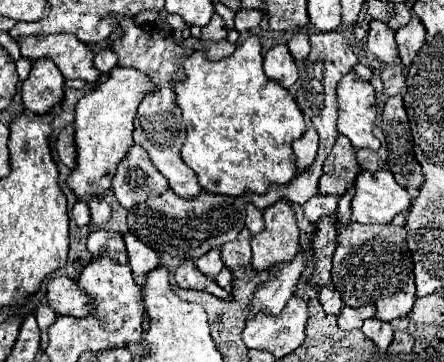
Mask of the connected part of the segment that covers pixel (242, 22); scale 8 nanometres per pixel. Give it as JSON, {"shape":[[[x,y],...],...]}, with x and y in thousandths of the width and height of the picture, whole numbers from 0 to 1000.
{"shape":[[[532,44],[532,83],[554,88],[563,77],[577,77],[586,66],[590,44]]]}

